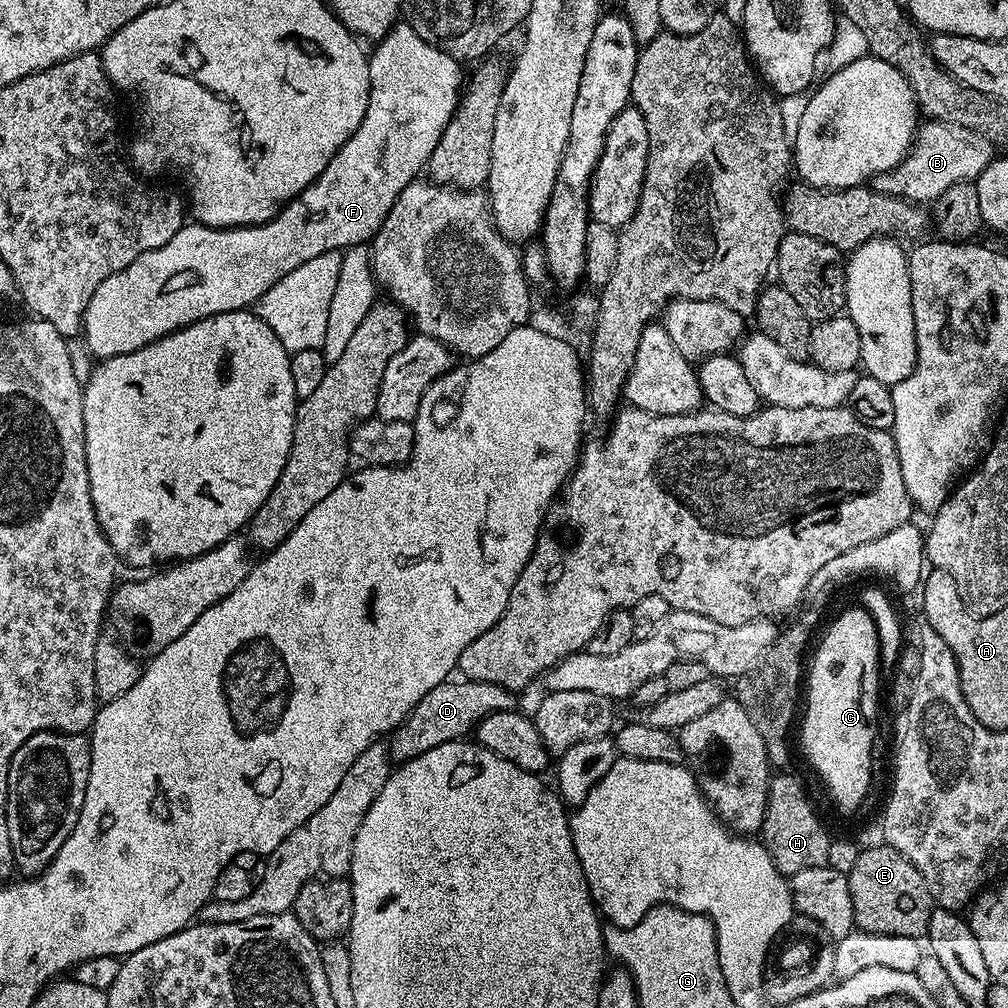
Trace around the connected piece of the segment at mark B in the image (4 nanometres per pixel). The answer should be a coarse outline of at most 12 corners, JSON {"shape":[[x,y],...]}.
{"shape":[[931,118],[896,168],[875,177],[887,196],[936,201],[975,182],[994,146]]}

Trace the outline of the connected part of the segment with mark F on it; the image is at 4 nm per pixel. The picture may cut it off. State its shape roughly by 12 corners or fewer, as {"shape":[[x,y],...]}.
{"shape":[[397,23],[362,126],[264,224],[195,222],[110,274],[96,358],[251,309],[367,245],[425,171],[461,61]]}

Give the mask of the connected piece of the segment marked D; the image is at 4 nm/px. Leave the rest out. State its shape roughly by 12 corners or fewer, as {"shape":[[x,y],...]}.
{"shape":[[467,678],[430,690],[391,733],[393,763],[461,739],[517,693]]}

